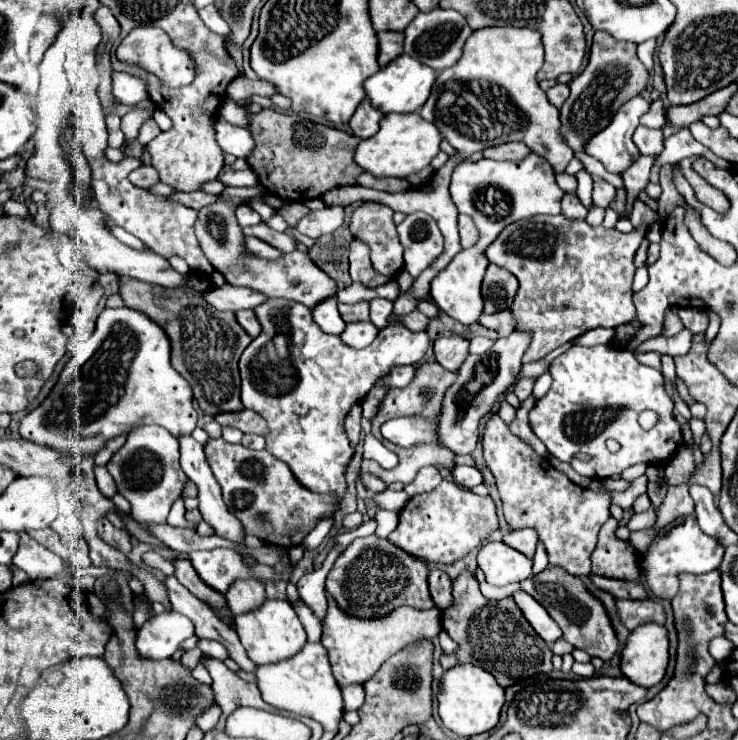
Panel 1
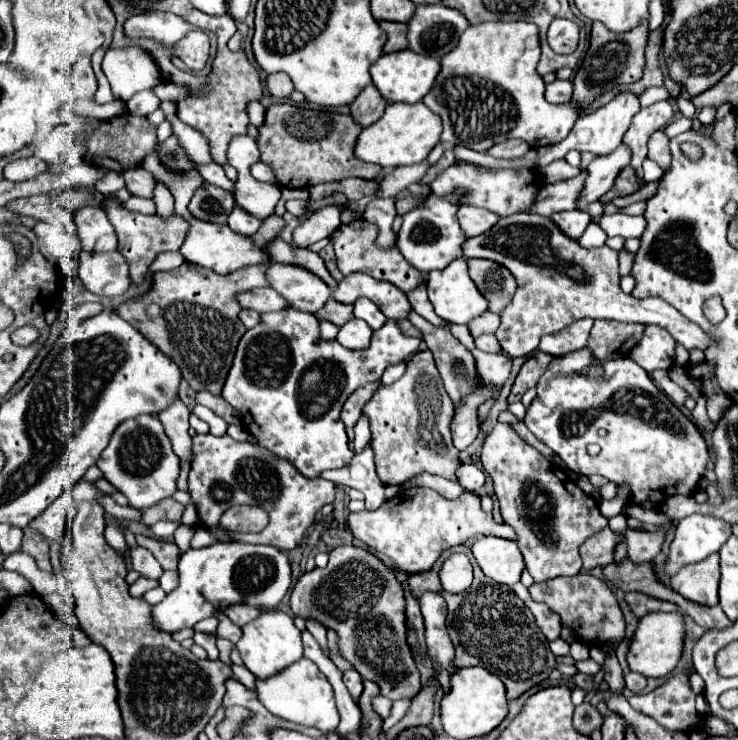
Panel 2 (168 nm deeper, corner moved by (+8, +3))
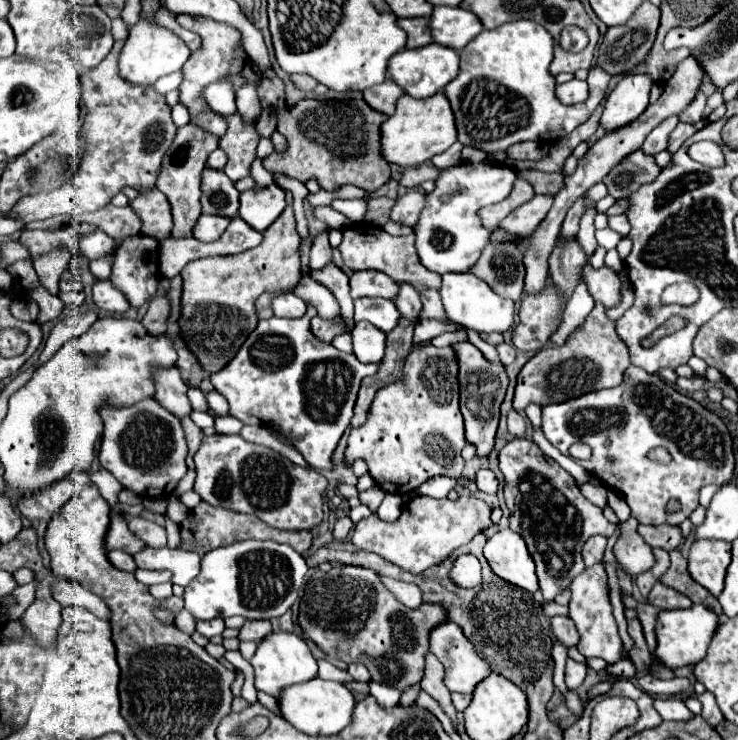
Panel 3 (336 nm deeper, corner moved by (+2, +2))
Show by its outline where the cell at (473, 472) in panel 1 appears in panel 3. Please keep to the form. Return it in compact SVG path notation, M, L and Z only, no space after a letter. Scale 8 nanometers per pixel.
M480 469L476 475L476 485L484 493L496 493L498 491L498 479L490 469Z

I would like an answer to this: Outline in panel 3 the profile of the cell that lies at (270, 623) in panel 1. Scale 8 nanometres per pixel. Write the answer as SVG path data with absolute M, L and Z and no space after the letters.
M272 633L270 637L266 637L266 641L262 641L262 645L258 645L258 651L250 663L254 667L256 689L264 691L272 697L280 697L282 689L286 689L290 685L314 679L316 671L318 671L318 663L312 657L308 645L302 641L302 637L296 637L294 633Z

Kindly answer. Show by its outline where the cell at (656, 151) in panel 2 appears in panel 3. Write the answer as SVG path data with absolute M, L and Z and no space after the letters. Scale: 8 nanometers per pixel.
M678 123L678 127L676 127L674 133L672 133L672 139L670 139L668 151L676 153L676 151L680 149L680 145L682 145L688 137L692 137L696 131L698 131L698 129L696 129L694 125L690 125L690 123Z

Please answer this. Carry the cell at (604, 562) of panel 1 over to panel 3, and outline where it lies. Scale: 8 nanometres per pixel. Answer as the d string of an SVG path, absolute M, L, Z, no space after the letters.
M592 535L592 537L586 541L584 549L582 549L586 567L592 567L594 563L600 563L602 557L604 557L604 549L606 549L606 537L602 537L602 535Z

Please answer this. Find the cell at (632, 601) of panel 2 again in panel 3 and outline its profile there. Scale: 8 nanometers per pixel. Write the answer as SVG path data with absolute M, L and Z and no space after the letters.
M656 583L654 589L650 591L648 603L662 607L662 609L684 609L690 607L692 601L688 597L684 597L680 591L664 585L664 583Z

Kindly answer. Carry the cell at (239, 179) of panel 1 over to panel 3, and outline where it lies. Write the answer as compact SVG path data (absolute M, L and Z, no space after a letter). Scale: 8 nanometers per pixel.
M179 15L176 20L181 26L185 26L186 29L194 31L196 35L200 35L202 39L202 45L196 53L190 55L190 59L186 61L184 65L184 81L180 85L180 101L188 107L190 111L190 121L194 121L194 125L202 125L202 129L210 129L210 133L222 137L226 133L226 121L222 115L218 115L216 111L210 109L210 105L206 103L204 99L204 87L214 83L214 81L220 81L220 79L228 79L232 81L232 87L234 91L238 91L244 83L246 83L246 77L242 73L236 73L236 75L230 75L230 67L232 67L232 61L236 57L236 49L242 47L242 35L236 27L228 25L228 23L220 23L220 21L214 21L210 17L204 17L204 15Z

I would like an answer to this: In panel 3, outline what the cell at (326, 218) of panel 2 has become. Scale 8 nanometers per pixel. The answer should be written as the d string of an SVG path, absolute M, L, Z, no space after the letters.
M320 233L312 241L310 249L310 269L324 269L332 263L332 247L328 243L328 233Z

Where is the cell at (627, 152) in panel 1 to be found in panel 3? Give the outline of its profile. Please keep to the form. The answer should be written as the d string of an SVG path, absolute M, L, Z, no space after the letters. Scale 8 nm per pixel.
M640 73L624 75L624 79L618 81L618 85L612 89L612 93L606 99L602 113L604 129L606 131L618 129L640 117L642 111L648 107L648 97L652 87L654 81L648 75Z

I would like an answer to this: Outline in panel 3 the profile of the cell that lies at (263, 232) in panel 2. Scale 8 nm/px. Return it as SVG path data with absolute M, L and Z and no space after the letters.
M288 205L280 217L264 231L264 239L258 247L240 255L206 257L190 261L182 269L184 293L182 293L182 335L190 351L200 359L206 373L216 373L226 365L256 329L256 299L266 291L290 289L302 279L300 271L300 237L296 231L296 219L292 205Z

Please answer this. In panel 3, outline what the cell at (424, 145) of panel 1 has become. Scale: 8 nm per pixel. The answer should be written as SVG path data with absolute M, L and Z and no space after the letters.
M442 91L428 99L414 99L410 95L402 95L398 99L396 113L388 117L388 121L382 125L382 155L390 163L402 167L422 165L434 155L446 151L452 143L456 143L454 113L448 97Z

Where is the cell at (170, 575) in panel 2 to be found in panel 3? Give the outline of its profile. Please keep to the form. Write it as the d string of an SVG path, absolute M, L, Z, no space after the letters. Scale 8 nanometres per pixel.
M144 547L142 551L134 553L132 557L140 569L172 571L172 583L178 583L182 587L186 587L200 573L201 556L198 553L182 551L182 549Z

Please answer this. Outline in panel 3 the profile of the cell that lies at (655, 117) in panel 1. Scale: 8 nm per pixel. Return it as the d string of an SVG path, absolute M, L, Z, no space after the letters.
M674 115L674 117L668 117L666 121L662 121L662 125L658 125L658 127L646 137L642 149L646 149L646 153L660 153L660 151L664 151L666 145L668 145L668 137L670 137L670 133L674 131L676 123L678 123L678 117L676 117L676 115Z

